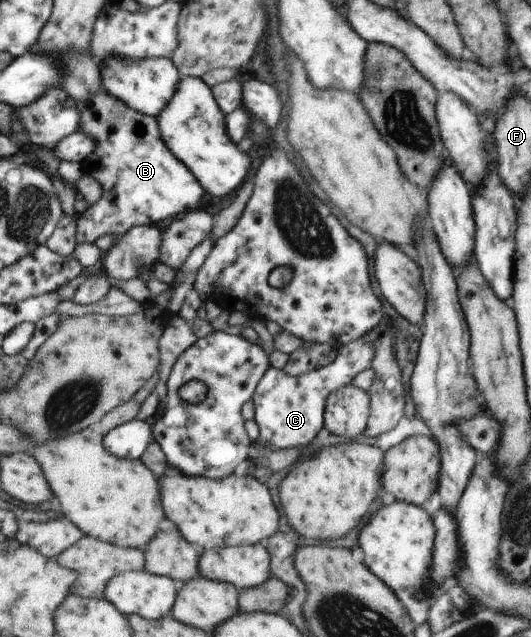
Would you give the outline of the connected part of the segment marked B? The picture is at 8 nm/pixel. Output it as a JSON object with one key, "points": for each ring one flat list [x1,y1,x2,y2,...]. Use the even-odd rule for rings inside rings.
{"points":[[106,91,92,94,88,99,77,102,81,115,80,131,95,141,95,148,81,164,84,173,99,181,103,187,102,199,92,203,77,217,77,241,80,244,96,244,102,236,111,235,119,238,133,229,134,226,147,226,166,221,168,218,183,217,192,210,200,210,202,197,206,195,201,180,190,168,174,155,162,139,158,120,151,115,143,114,112,96]]}

